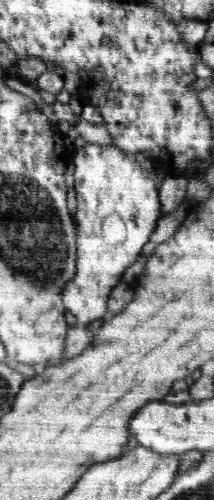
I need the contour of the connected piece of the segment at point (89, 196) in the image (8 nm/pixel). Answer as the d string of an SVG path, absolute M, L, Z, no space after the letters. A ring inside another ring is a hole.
M79 142L72 153L74 159L74 190L77 211L73 215L76 224L76 241L79 252L78 265L71 283L63 291L63 306L75 316L78 324L86 325L95 319L108 317L107 301L111 289L121 282L125 269L141 256L141 249L149 241L151 233L157 227L157 221L163 216L157 179L141 167L135 155L125 153L113 144L92 144Z

